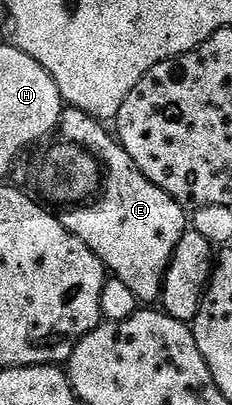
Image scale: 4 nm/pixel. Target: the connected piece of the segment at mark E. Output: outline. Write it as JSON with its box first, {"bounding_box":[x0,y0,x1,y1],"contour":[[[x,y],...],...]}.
{"bounding_box":[58,108,189,303],"contour":[[[64,108],[58,132],[62,140],[73,141],[95,154],[103,172],[97,199],[68,208],[61,217],[63,226],[103,261],[110,276],[130,287],[140,303],[158,302],[163,296],[163,281],[175,248],[189,229],[188,210],[161,191],[157,183],[145,179],[141,167],[129,159],[129,151],[96,117],[80,109]]]}

